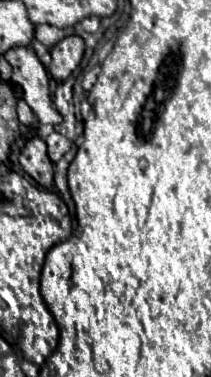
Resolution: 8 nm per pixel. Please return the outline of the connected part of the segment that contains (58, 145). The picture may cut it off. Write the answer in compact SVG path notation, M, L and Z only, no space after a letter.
M52 132L46 138L46 144L48 144L48 156L52 162L58 162L70 150L70 140L58 132Z

